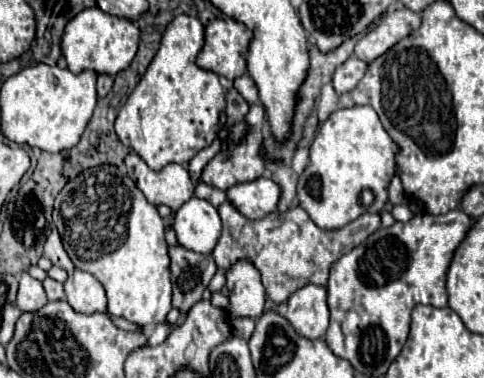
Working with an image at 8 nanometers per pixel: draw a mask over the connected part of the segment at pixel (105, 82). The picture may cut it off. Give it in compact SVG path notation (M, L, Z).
M99 74L97 76L97 96L99 98L105 98L107 92L111 90L111 86L113 86L113 78L111 76L107 76L107 74Z

